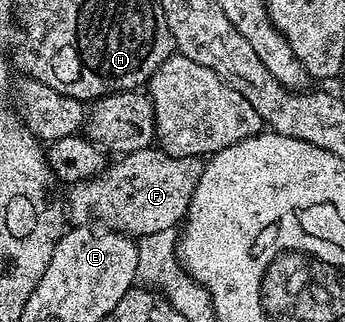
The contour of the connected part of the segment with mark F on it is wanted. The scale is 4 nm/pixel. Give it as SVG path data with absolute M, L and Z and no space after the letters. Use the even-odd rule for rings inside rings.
M159 147L125 153L89 181L80 181L66 193L66 213L76 225L103 223L133 239L158 231L176 229L188 216L190 199L204 161L199 157L171 157ZM69 192L69 193L68 193Z

